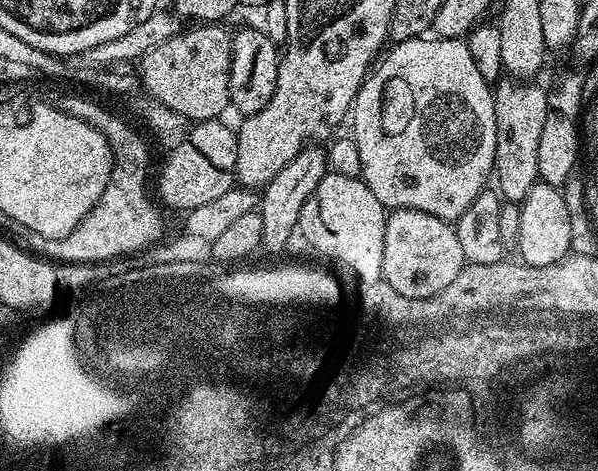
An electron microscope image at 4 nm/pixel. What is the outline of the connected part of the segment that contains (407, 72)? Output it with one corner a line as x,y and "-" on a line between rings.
421,36
392,44
391,54
389,49
386,56
374,66
355,96
353,138
361,157
361,179
383,206
391,211
425,211
454,223
466,211
469,203
477,199
495,168
495,94
481,71
477,71
477,63
473,63
466,40
458,37
427,40
431,39

